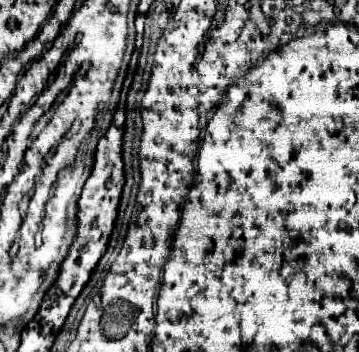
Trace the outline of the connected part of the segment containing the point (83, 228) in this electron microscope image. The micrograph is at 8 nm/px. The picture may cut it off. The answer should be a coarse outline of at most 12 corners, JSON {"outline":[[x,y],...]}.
{"outline":[[124,116],[98,142],[50,288],[72,305],[106,252],[124,186]]}

